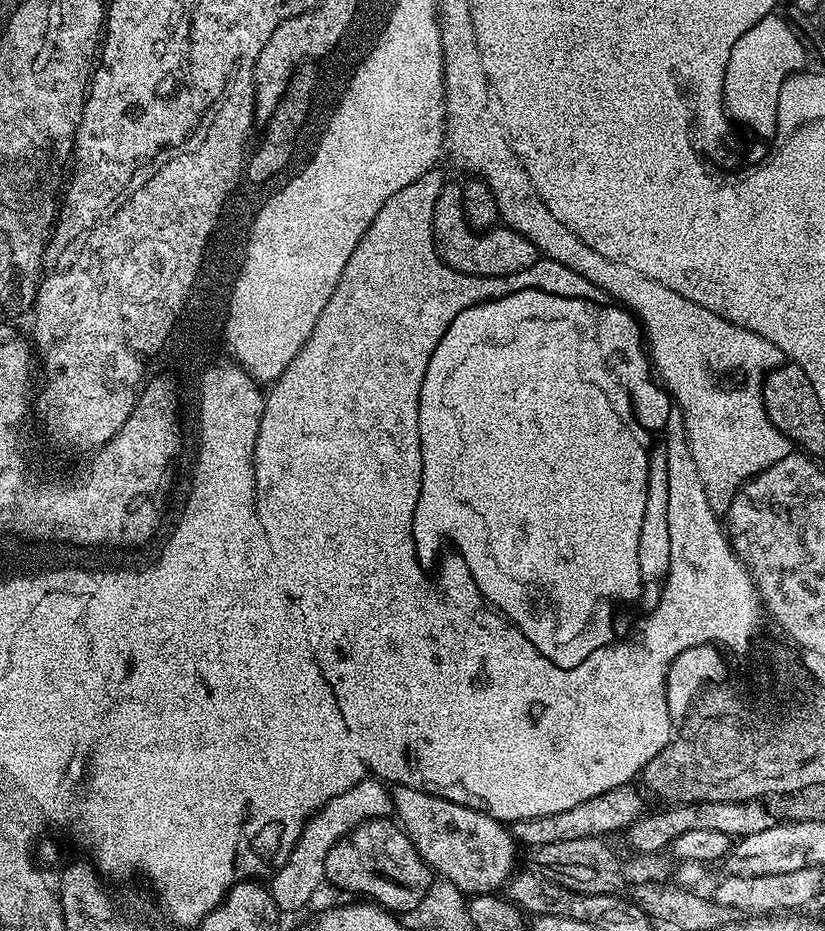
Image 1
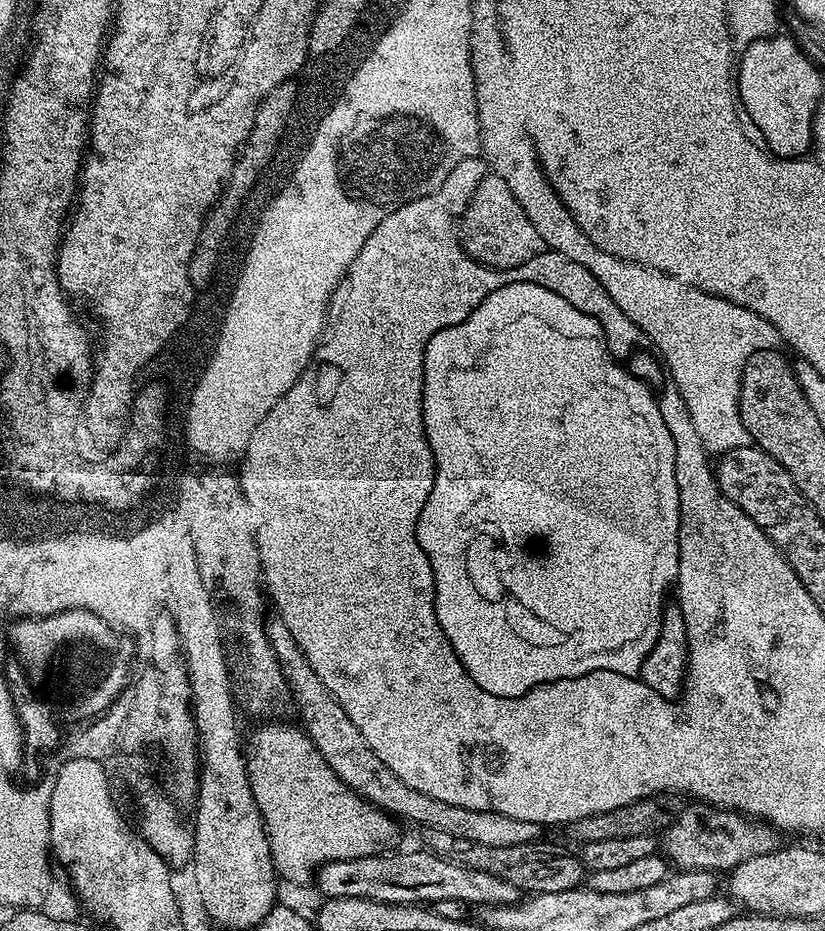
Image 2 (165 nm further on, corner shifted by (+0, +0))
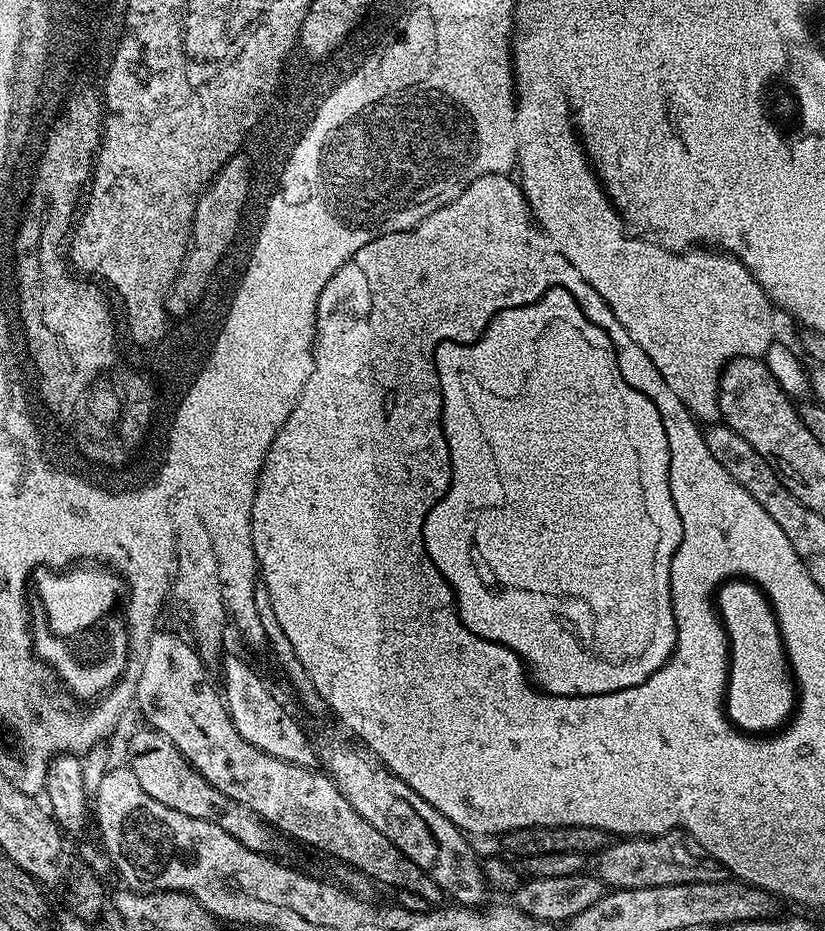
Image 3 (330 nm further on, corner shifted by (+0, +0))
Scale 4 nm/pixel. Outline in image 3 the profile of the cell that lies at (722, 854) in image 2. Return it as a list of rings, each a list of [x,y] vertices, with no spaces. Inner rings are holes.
[[[676,834],[617,839],[595,857],[594,875],[612,890],[638,890],[671,884],[718,884],[729,879],[727,868],[721,868],[708,858],[699,860],[688,849],[689,841],[679,838],[684,839]]]

